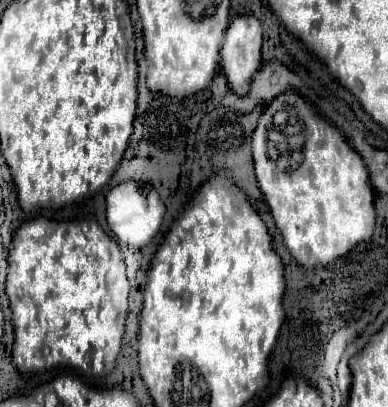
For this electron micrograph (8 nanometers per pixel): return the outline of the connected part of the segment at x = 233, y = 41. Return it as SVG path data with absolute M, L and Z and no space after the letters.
M235 16L225 32L221 66L229 86L245 94L253 74L261 66L261 24L255 16Z

